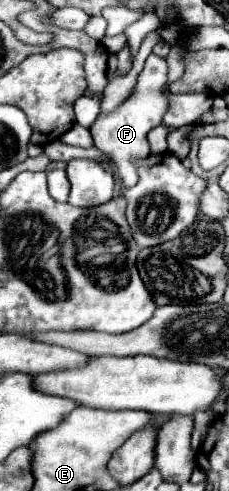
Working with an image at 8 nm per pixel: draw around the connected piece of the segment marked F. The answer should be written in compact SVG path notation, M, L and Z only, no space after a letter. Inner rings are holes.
M151 53L145 61L143 71L139 73L133 95L127 101L123 101L113 113L99 115L97 121L91 125L95 147L111 157L111 161L117 165L117 175L123 179L123 185L127 187L133 187L137 183L137 171L131 159L147 157L151 153L147 133L153 127L161 125L161 119L167 111L167 97L163 95L163 85L167 85L167 63L165 59Z

